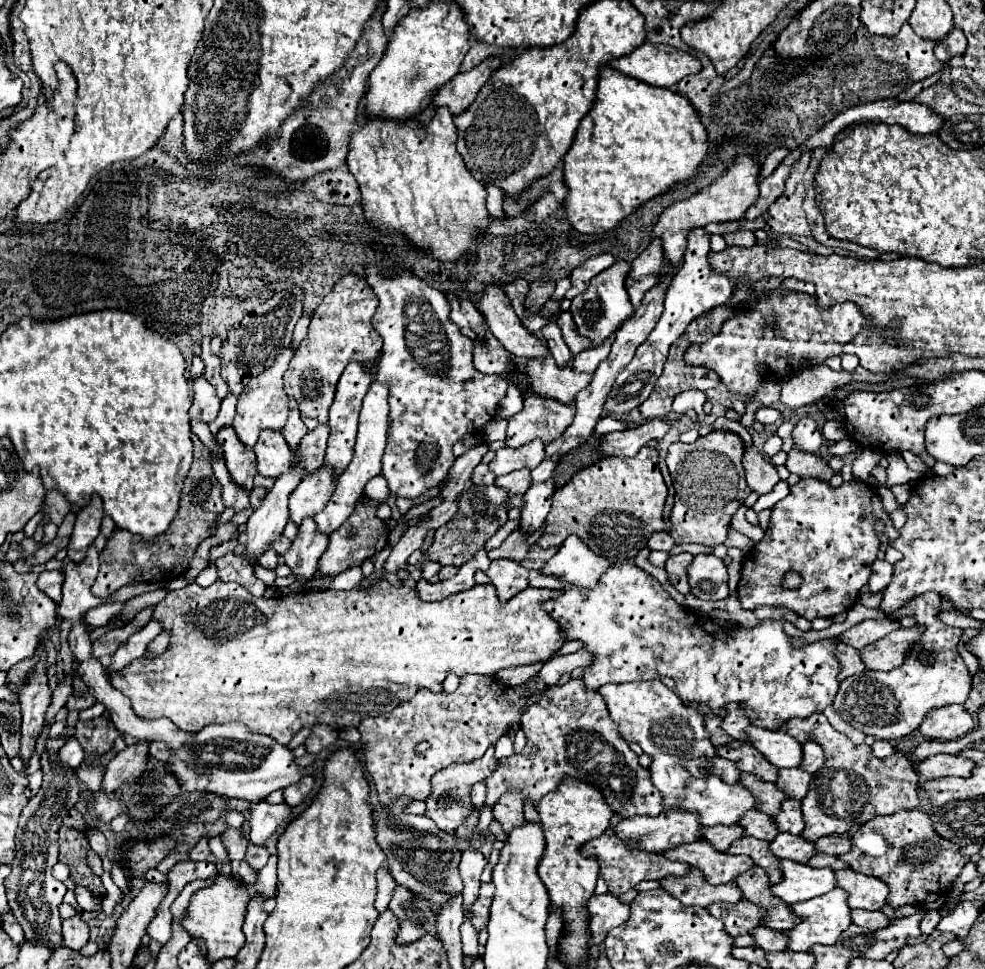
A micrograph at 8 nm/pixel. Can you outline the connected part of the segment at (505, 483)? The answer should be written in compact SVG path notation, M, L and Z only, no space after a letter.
M519 469L519 471L507 473L507 475L495 479L495 485L507 489L507 493L509 493L509 497L505 501L505 509L521 507L523 493L529 489L529 479L531 479L529 477L529 469Z

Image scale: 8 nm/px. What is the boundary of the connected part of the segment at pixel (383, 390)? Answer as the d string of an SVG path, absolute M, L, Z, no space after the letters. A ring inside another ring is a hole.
M371 383L365 399L363 399L363 409L359 417L359 431L357 431L357 443L355 443L355 455L345 473L337 479L337 489L331 495L327 507L317 513L313 519L317 523L317 531L323 535L331 535L335 529L339 529L345 519L351 517L355 511L355 503L361 499L365 483L381 473L381 455L385 449L385 437L387 437L387 415L389 415L389 405L387 405L387 387L381 383Z

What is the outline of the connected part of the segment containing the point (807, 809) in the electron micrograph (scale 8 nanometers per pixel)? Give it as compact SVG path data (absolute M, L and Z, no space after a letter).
M813 713L807 719L791 719L781 731L793 735L801 743L815 735L815 741L825 747L827 763L813 775L807 797L803 799L805 817L805 839L819 839L825 835L845 835L851 827L863 825L877 815L891 815L901 809L917 809L919 797L919 775L915 763L905 753L893 753L891 757L879 759L871 753L867 743L855 745L849 737L839 733L823 713Z

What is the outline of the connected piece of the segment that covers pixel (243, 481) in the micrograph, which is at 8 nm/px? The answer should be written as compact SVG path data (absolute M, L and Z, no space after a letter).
M223 427L215 437L221 443L225 465L229 469L233 483L239 485L243 491L253 491L253 477L257 475L253 451L237 443L237 435L233 435L233 427Z

